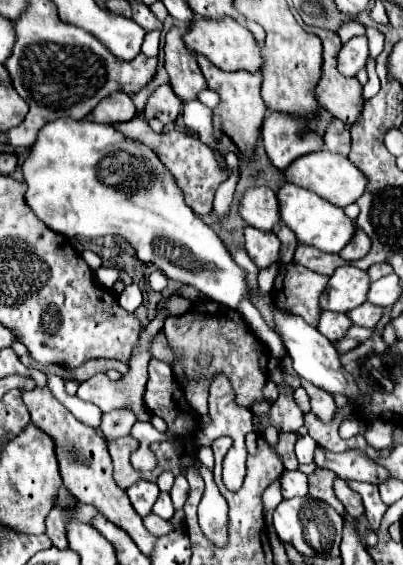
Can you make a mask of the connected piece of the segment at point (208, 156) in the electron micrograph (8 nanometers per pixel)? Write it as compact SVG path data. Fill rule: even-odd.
M133 118L133 120L127 120L127 122L119 122L119 124L115 124L115 130L119 130L129 140L137 140L137 142L149 146L159 156L159 160L173 174L177 186L181 188L187 206L195 214L203 216L203 214L209 214L213 210L215 190L225 180L225 176L221 174L221 170L217 166L213 150L209 150L197 136L191 136L191 134L185 134L185 132L177 132L177 130L155 134L149 128L149 124L147 124L145 118Z

